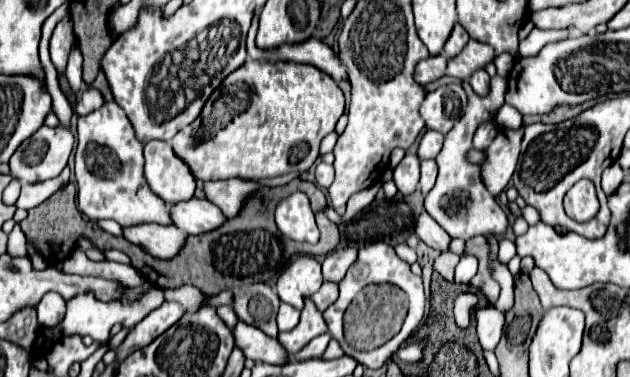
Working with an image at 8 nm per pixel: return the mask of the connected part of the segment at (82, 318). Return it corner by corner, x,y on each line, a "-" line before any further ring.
152,288
148,292
144,292
138,300
134,302
122,302
122,300
110,300
110,302
100,302
92,292
82,292
76,294
74,298
66,300
66,314
62,318
60,324
52,326
52,328
42,328
38,330
38,336
34,340
32,352
34,354
48,354
50,348
54,344
60,342
60,338
64,336
90,336
94,340
100,342
108,342
110,340
110,328
114,324
122,324
122,328
134,328
144,316
148,316
152,310
156,310
158,306
162,306
164,302
164,292
160,288

